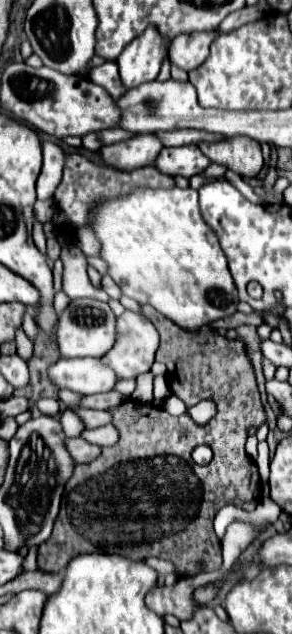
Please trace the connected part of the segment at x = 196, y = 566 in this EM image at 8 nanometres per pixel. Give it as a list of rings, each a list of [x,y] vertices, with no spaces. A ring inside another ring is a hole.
[[[149,305],[143,307],[143,315],[149,317],[161,335],[157,361],[167,365],[171,393],[183,399],[187,407],[193,407],[203,399],[211,399],[217,405],[217,415],[209,423],[197,425],[189,413],[173,417],[153,403],[123,401],[121,405],[107,409],[113,417],[113,425],[119,431],[119,441],[111,447],[101,447],[101,455],[95,461],[77,465],[73,477],[67,481],[53,533],[37,549],[37,567],[45,573],[63,571],[63,565],[67,565],[75,553],[85,551],[123,553],[125,557],[135,559],[163,557],[175,563],[177,577],[193,577],[203,571],[213,571],[221,565],[221,543],[213,533],[213,517],[217,509],[225,503],[233,503],[251,511],[259,503],[261,477],[253,459],[245,451],[245,441],[249,427],[261,425],[265,421],[265,411],[243,341],[229,341],[207,325],[195,331],[181,329],[169,317],[161,315]],[[207,441],[211,441],[213,459],[209,465],[201,467],[191,459],[191,451]]]

